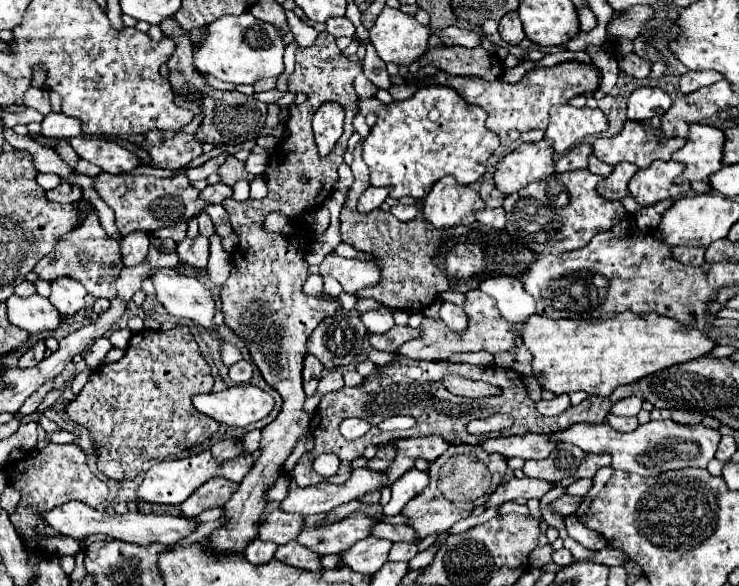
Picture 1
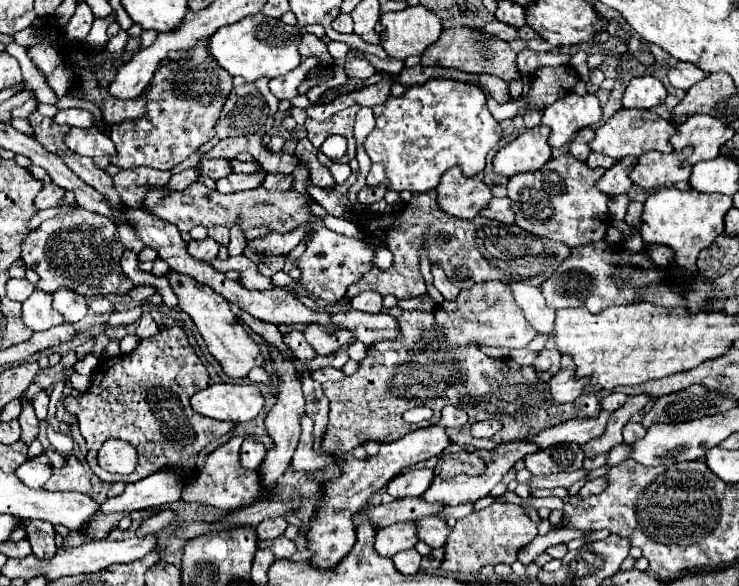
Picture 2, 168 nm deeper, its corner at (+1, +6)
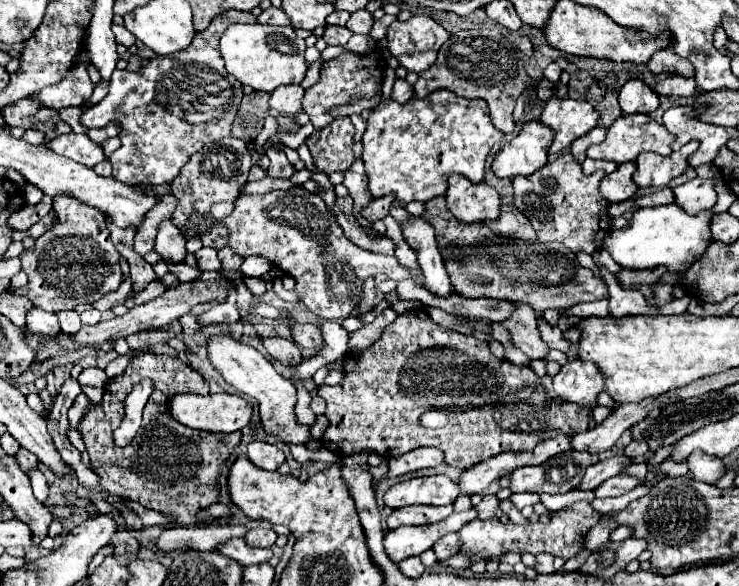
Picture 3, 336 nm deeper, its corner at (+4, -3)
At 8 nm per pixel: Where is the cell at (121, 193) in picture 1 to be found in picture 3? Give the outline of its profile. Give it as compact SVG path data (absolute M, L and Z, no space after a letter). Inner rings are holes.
M290 187L288 191L272 191L266 195L240 195L234 203L234 211L224 219L192 211L184 231L194 225L196 237L202 237L216 225L226 225L228 245L240 255L264 255L274 267L282 269L296 281L294 291L298 299L320 319L346 319L360 303L364 283L372 277L386 275L394 281L408 277L408 271L396 257L378 255L360 249L344 237L342 227L328 215L324 201L316 193L308 193L304 187Z

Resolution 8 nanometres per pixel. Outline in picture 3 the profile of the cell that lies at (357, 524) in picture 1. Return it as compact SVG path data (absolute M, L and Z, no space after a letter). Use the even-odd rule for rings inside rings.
M410 505L410 507L394 509L388 515L386 525L388 525L388 529L396 529L400 525L428 525L428 523L438 523L438 521L446 519L448 515L452 515L452 505L444 505L444 507Z

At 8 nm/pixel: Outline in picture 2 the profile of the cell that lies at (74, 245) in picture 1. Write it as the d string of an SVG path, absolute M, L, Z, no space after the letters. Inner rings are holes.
M79 206L45 220L21 244L21 260L27 268L39 274L35 290L45 290L49 294L59 288L73 290L85 298L101 294L127 294L133 288L133 282L121 270L121 256L123 246L117 238L115 224L109 218L101 218L101 214L93 214Z

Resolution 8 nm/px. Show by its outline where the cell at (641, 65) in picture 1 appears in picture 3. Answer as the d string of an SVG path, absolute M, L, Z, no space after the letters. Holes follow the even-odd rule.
M656 51L652 55L652 59L646 63L646 67L652 71L652 73L682 73L686 77L694 75L694 69L690 67L690 63L678 55L674 55L674 51Z

